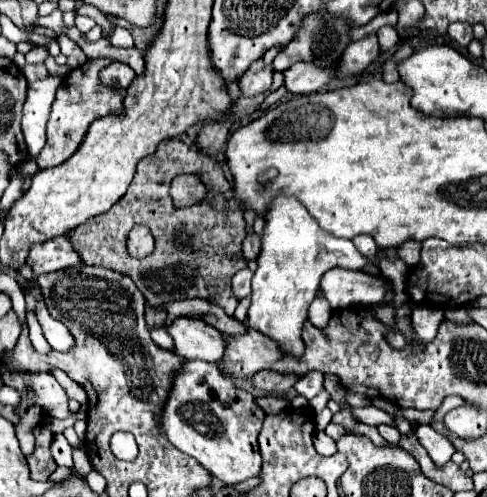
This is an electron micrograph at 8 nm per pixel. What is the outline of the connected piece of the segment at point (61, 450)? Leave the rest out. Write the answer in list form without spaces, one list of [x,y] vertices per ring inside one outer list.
[[[56,434],[54,442],[52,442],[52,456],[58,464],[64,464],[68,468],[74,468],[72,464],[72,446],[68,444],[68,440],[64,438],[64,434]]]

